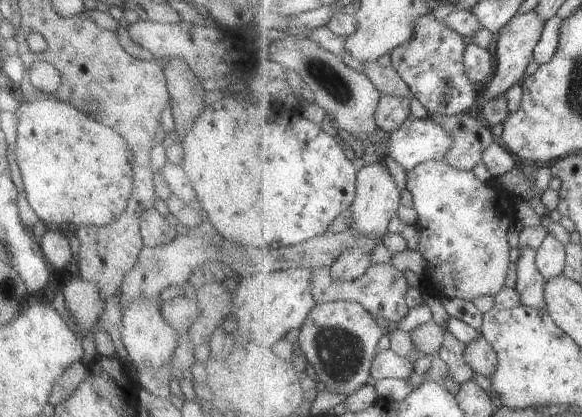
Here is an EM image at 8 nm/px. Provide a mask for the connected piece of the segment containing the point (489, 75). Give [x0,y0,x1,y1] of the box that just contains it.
[465,43,497,84]

